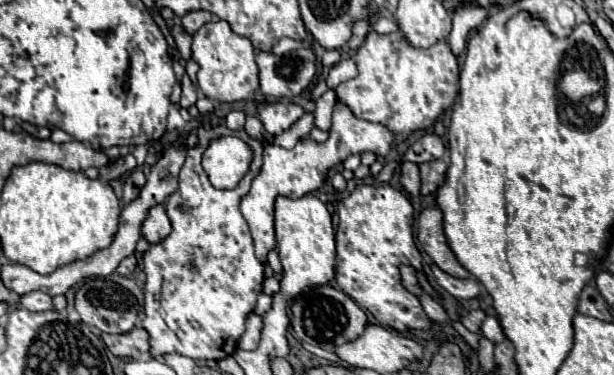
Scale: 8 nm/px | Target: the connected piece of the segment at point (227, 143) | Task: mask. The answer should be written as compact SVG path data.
M235 136L217 138L203 154L203 170L211 184L221 190L231 190L249 170L251 148Z

